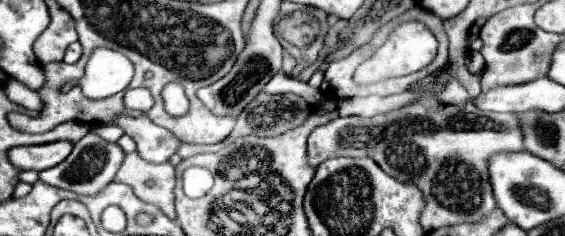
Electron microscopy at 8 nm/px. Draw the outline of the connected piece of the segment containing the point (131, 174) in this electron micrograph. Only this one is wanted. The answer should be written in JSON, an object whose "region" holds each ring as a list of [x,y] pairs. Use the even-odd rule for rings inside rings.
{"region":[[[133,153],[125,157],[121,169],[115,175],[115,181],[131,185],[141,201],[157,205],[169,219],[175,219],[175,167],[171,163],[145,163],[137,153]]]}

